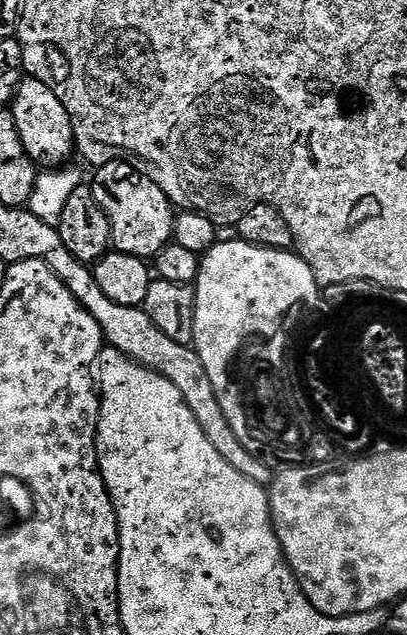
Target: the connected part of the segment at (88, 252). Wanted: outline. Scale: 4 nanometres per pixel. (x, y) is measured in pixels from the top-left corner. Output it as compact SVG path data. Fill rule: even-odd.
M82 185L75 189L75 193L71 193L67 206L63 209L63 217L56 229L61 235L63 245L67 245L67 249L71 249L71 253L80 263L95 264L92 268L95 281L99 285L99 289L103 289L103 293L107 293L107 297L111 301L115 301L115 305L141 307L144 304L151 282L150 264L134 255L125 255L116 249L110 250L113 242L111 225L104 209L93 200L92 186ZM107 249L110 250L110 255L105 255Z

